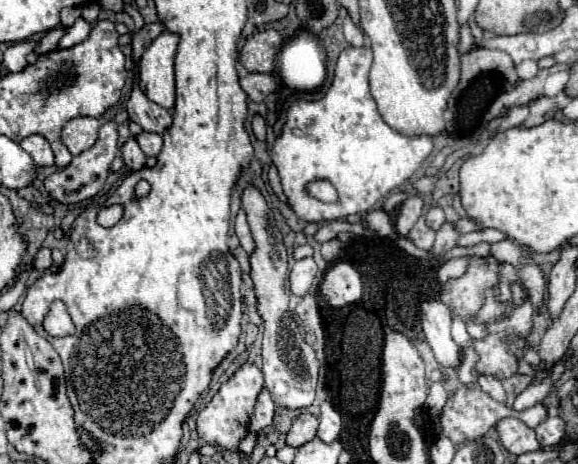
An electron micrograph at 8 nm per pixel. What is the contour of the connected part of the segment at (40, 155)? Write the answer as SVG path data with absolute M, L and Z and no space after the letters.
M28 135L26 139L20 141L20 147L32 155L36 165L40 165L40 167L54 165L52 147L50 147L50 143L42 135Z

